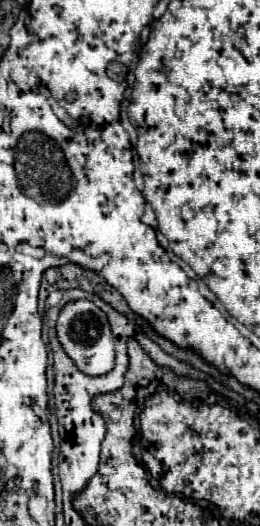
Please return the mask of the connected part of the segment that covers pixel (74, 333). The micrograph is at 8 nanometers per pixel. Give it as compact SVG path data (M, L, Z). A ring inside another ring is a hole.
M73 301L63 307L57 319L57 339L63 351L75 361L81 373L89 377L101 377L113 371L115 353L113 353L113 333L107 321L107 315L91 301Z

